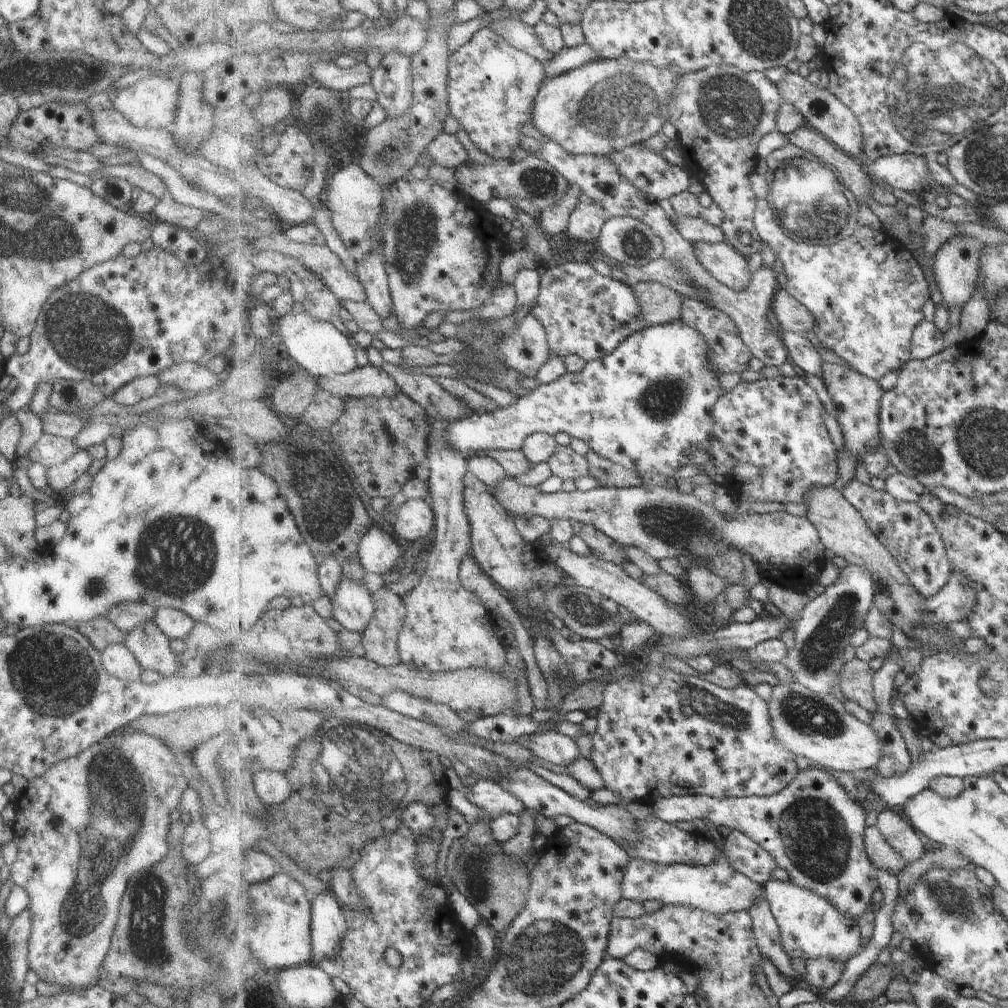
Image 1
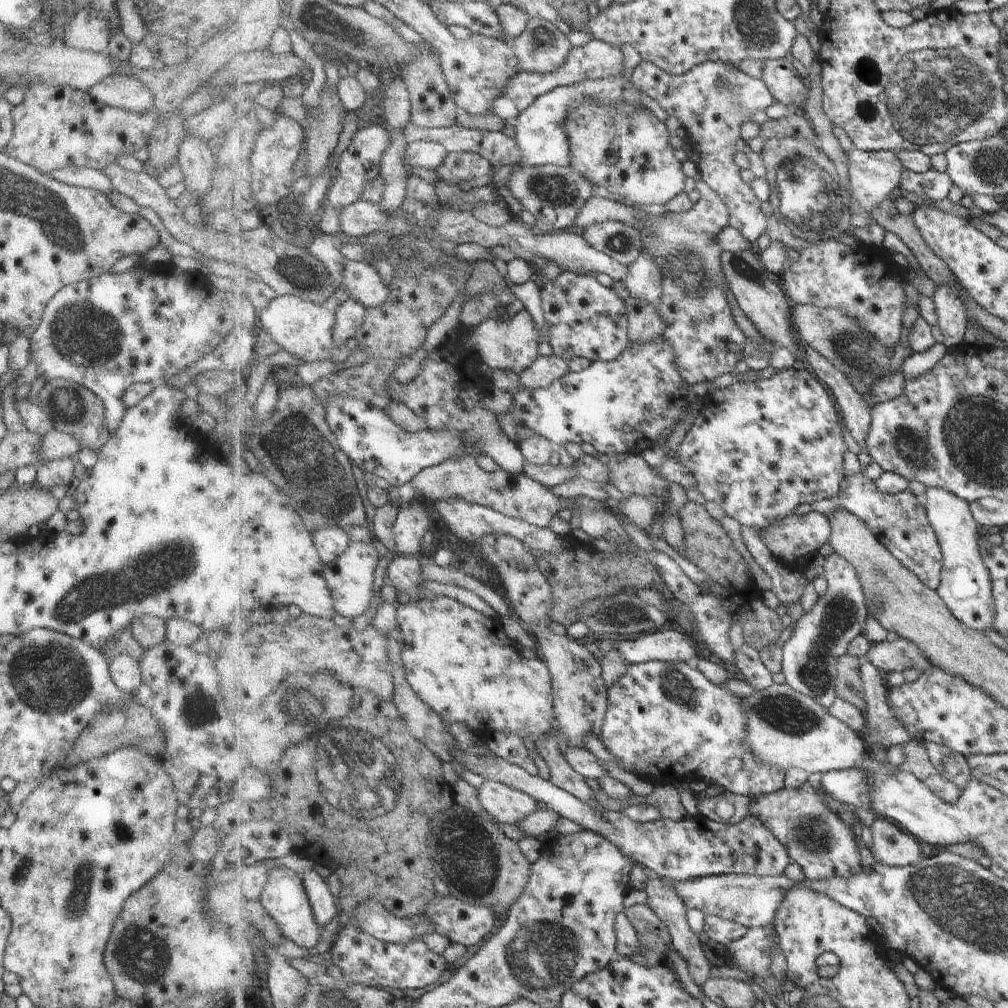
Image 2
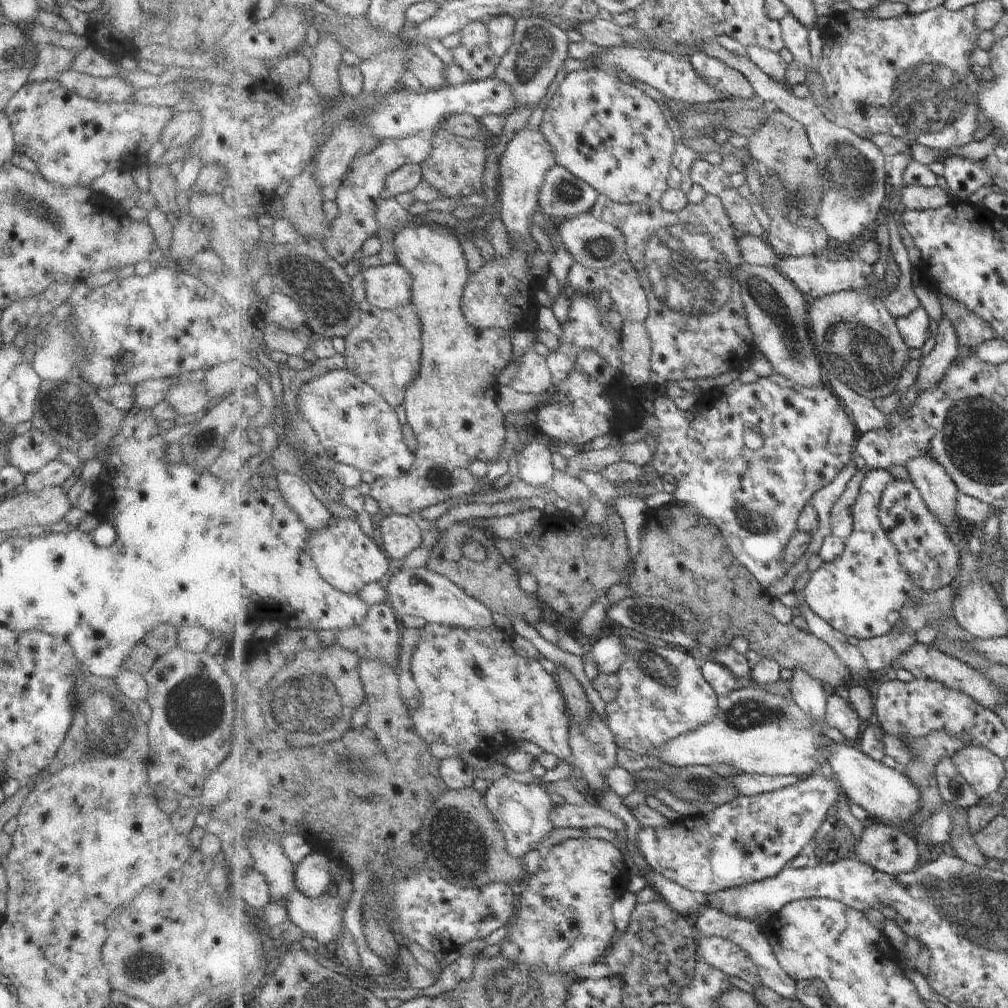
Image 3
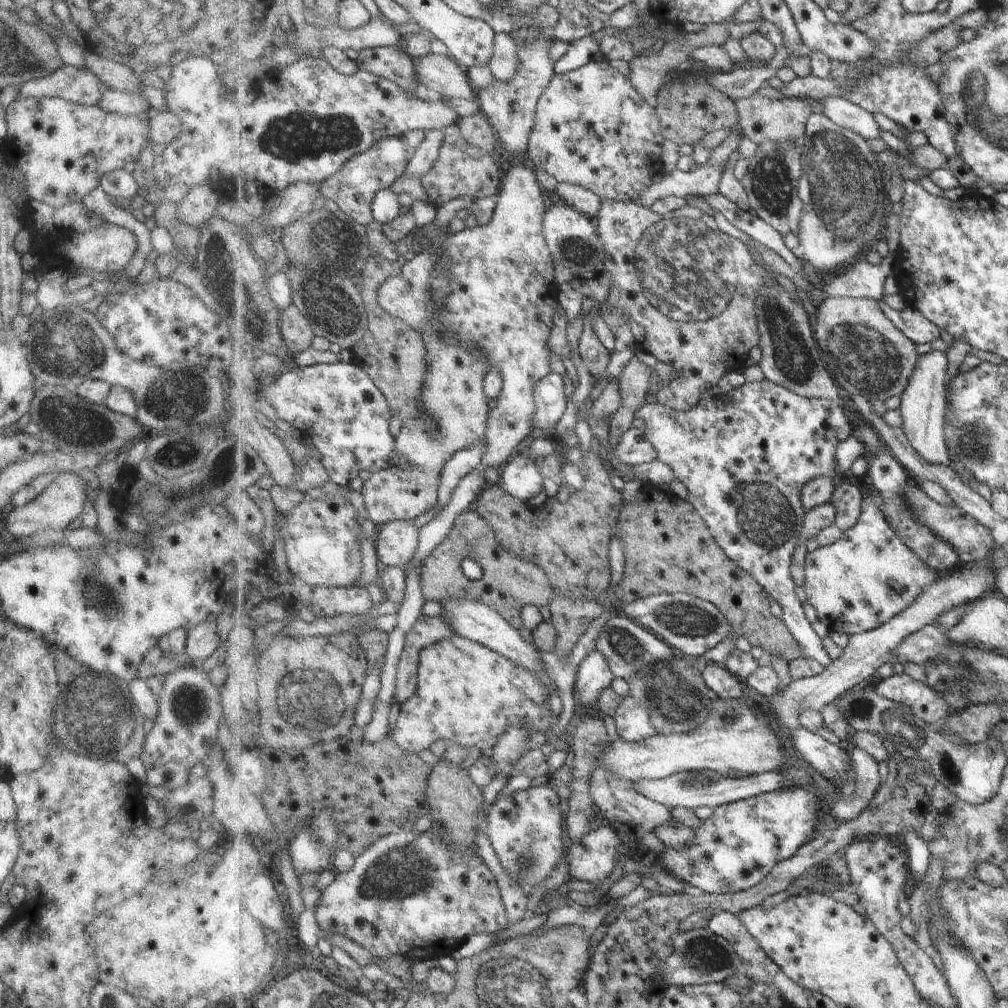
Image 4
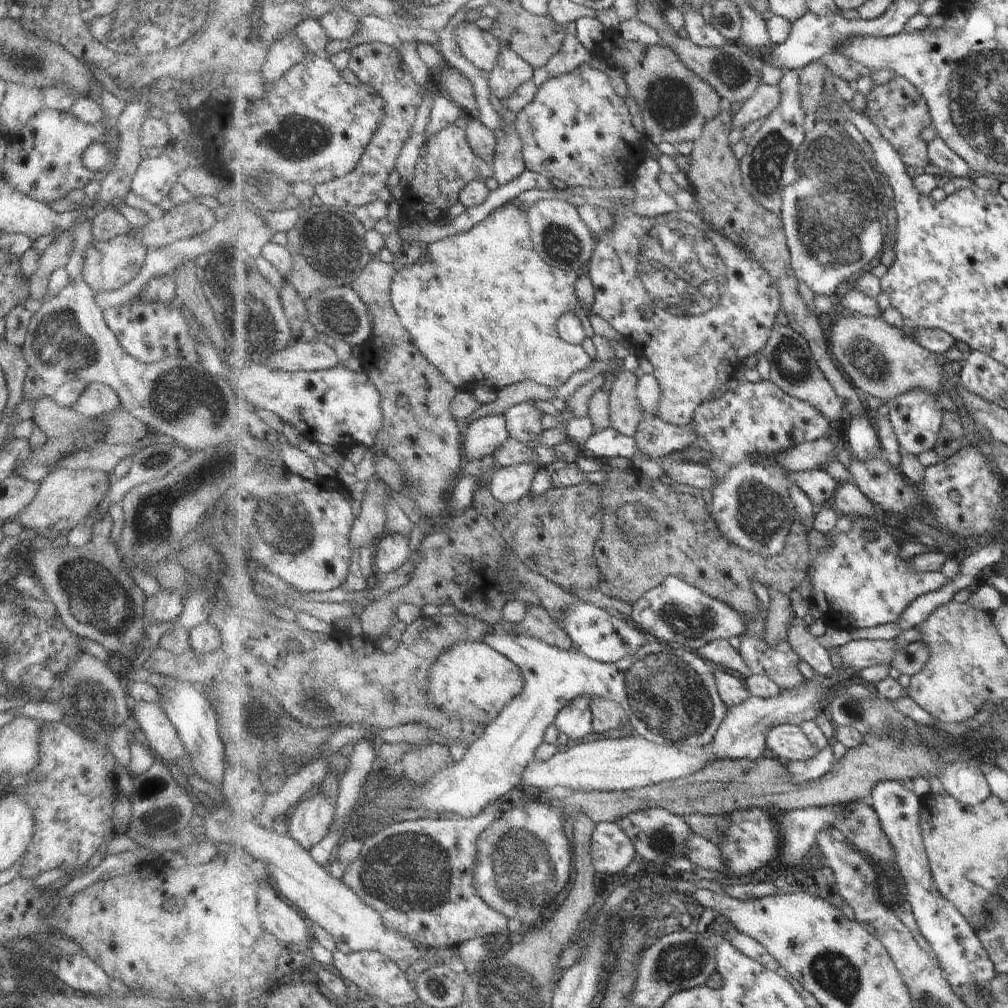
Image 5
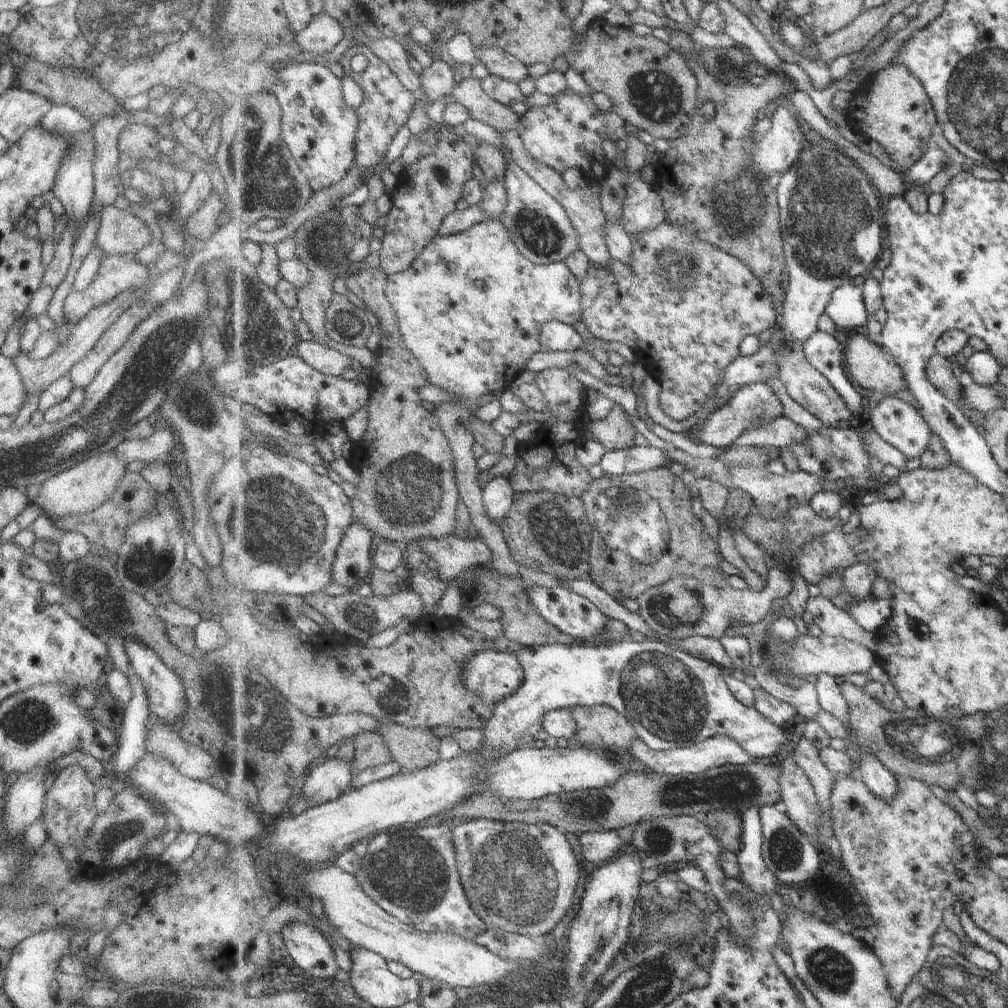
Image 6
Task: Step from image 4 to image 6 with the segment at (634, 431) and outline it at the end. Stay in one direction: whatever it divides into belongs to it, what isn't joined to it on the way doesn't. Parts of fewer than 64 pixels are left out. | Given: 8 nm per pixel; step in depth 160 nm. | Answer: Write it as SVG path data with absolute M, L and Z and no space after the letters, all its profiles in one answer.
M758 382L742 386L737 394L731 399L731 402L716 413L706 418L700 427L697 427L692 436L701 444L715 446L716 448L731 447L731 444L749 430L752 422L759 417L775 420L783 414L781 400L771 392L767 384Z

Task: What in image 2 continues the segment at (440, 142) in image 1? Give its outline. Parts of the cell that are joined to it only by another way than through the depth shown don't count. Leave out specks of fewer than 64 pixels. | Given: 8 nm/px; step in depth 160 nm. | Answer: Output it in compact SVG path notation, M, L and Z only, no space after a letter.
M410 141L406 161L410 167L425 167L434 171L445 164L451 153L438 142Z

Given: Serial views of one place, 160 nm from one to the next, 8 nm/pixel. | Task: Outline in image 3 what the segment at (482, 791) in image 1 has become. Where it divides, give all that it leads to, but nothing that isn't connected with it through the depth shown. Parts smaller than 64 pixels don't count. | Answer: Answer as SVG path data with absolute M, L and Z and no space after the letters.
M505 776L493 781L484 797L495 822L504 832L510 853L517 858L521 859L529 850L535 849L540 838L549 836L556 827L550 813L555 805L549 793L540 785L517 782Z

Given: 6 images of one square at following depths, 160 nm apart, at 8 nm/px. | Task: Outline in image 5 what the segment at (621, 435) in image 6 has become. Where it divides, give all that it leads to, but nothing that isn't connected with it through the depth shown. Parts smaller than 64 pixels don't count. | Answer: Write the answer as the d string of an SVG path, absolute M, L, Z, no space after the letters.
M622 370L617 374L612 388L609 391L610 415L612 427L628 437L634 437L637 434L638 426L643 421L643 407L638 399L637 389L640 379L633 372Z

